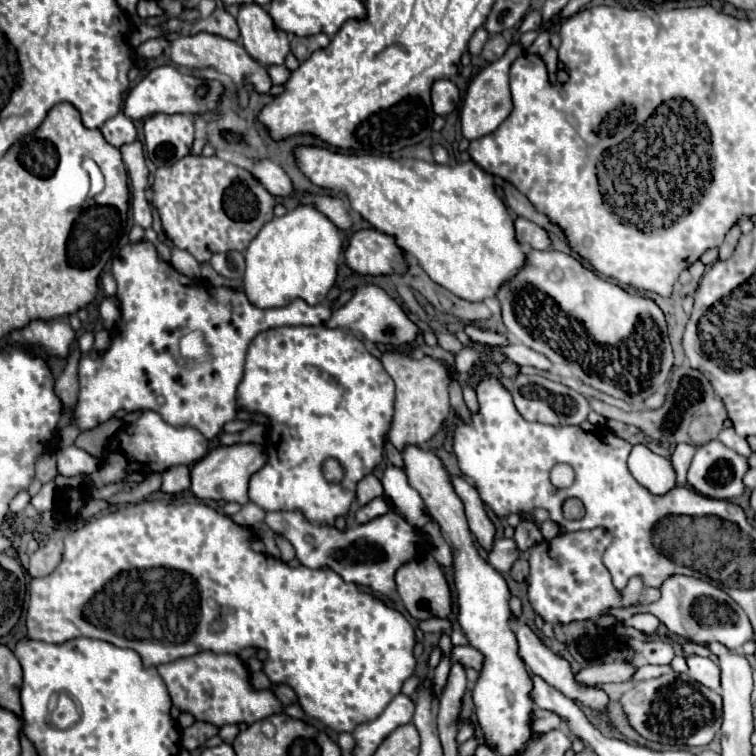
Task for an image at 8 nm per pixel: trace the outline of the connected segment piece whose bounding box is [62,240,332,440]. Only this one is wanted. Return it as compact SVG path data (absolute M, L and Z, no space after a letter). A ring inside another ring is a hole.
M142 240L142 242L130 242L126 244L120 254L114 258L112 262L112 272L114 272L114 278L118 280L118 300L120 300L120 310L122 310L122 324L118 322L112 330L112 344L108 346L108 350L104 354L86 354L80 358L80 364L78 364L78 374L80 374L80 394L78 394L78 400L76 400L76 406L74 408L68 408L68 406L62 406L62 414L70 414L70 420L76 428L80 430L90 430L90 428L96 428L98 424L106 422L108 418L112 418L118 410L126 410L126 412L134 412L134 410L154 410L158 412L168 424L172 426L194 426L198 428L208 440L220 436L222 432L222 426L226 422L232 422L238 414L238 408L236 408L236 386L238 382L242 380L242 368L244 368L244 358L246 358L246 348L250 344L250 340L264 332L264 330L270 330L274 326L318 326L318 324L324 324L330 316L332 316L332 310L326 308L324 304L318 304L318 306L308 306L304 300L294 300L292 304L288 304L286 308L270 308L270 310L262 310L262 308L254 308L248 300L246 300L246 294L240 292L240 290L232 290L232 288L206 288L206 286L194 286L194 284L184 284L186 280L168 264L168 262L162 262L158 260L158 252L156 252L156 246L148 240ZM190 332L202 332L206 344L210 346L210 352L212 352L212 360L210 362L204 362L204 364L180 364L180 354L178 354L178 342L182 336L190 334Z

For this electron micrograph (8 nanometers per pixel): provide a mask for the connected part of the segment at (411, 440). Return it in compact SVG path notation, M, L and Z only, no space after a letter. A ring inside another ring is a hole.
M386 350L380 362L396 384L394 416L388 432L390 442L398 450L402 450L406 444L424 444L442 428L444 420L450 414L450 400L448 400L448 386L452 382L450 370L432 356L416 360L400 350Z

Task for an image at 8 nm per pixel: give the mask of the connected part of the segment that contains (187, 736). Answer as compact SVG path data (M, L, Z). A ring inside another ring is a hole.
M194 722L192 726L182 730L182 746L192 752L192 750L196 750L198 746L202 746L206 738L216 736L216 734L218 734L218 728L216 728L214 724Z

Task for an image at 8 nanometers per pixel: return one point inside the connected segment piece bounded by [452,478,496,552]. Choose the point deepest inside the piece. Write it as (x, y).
(479, 522)

